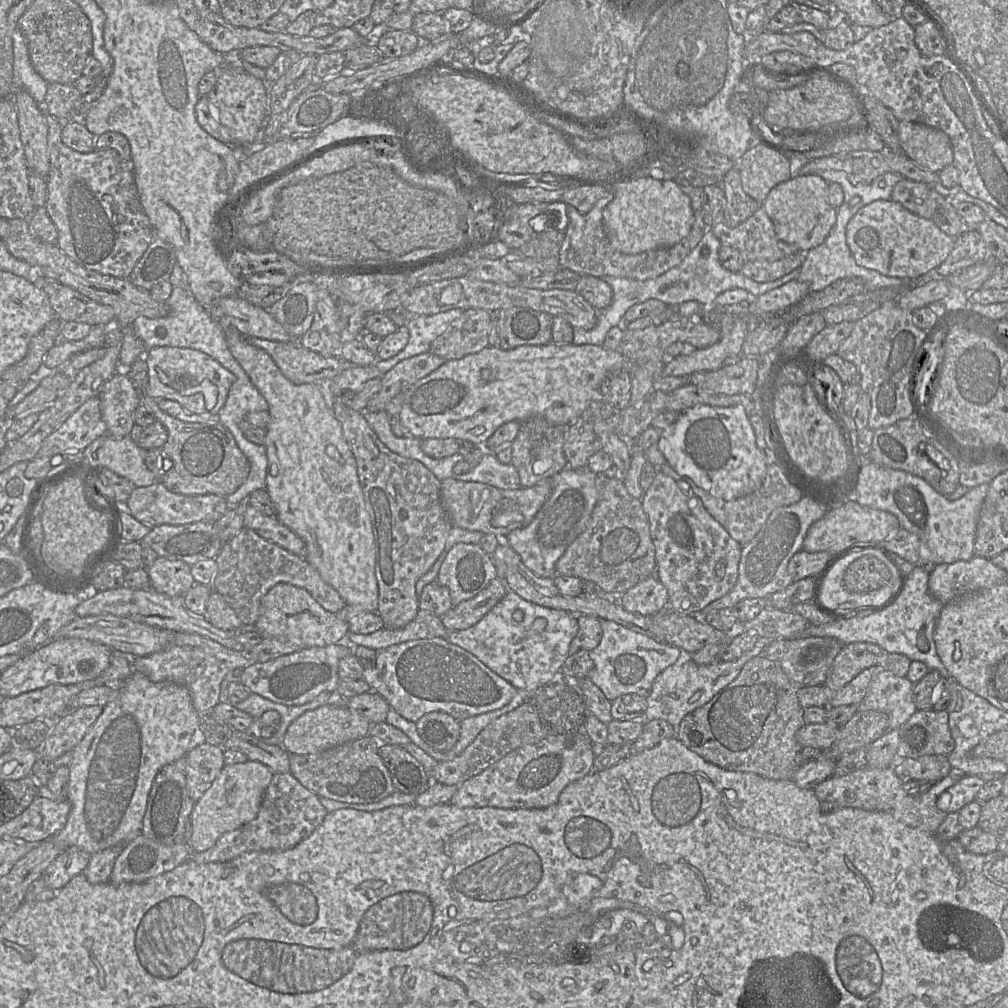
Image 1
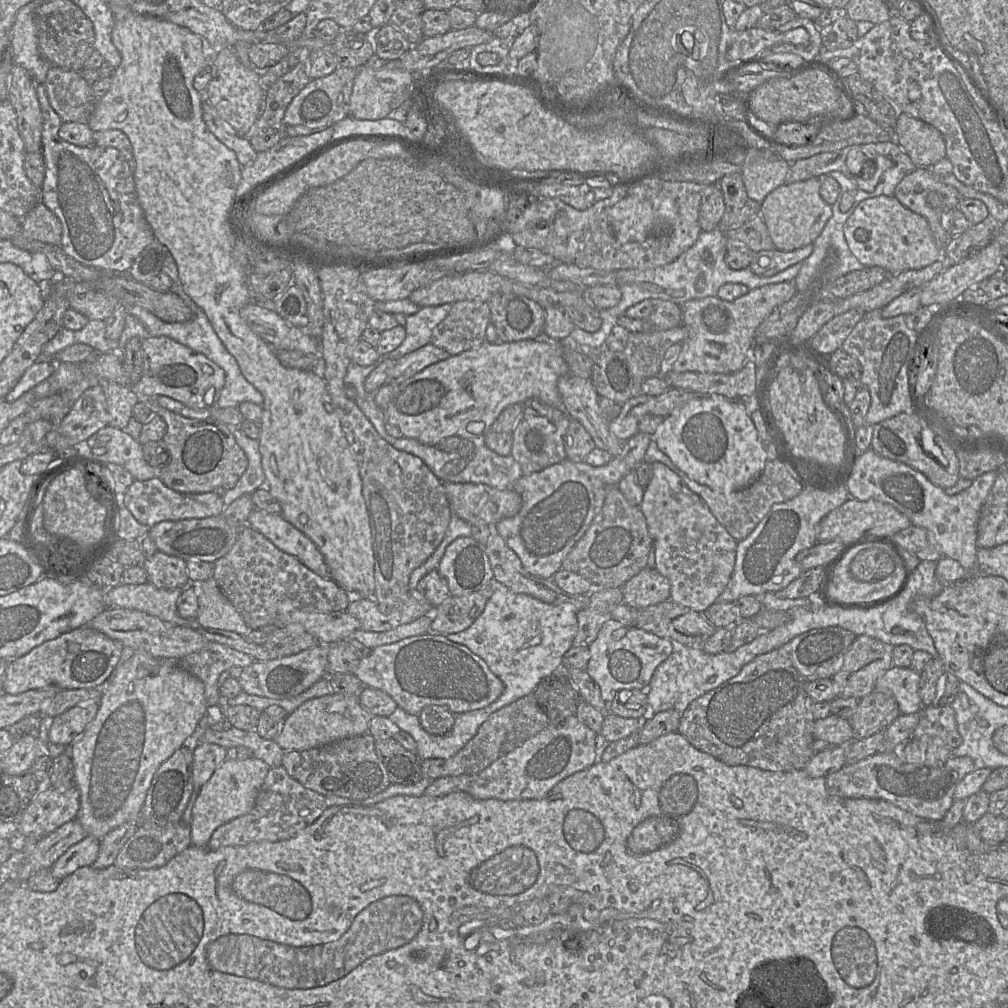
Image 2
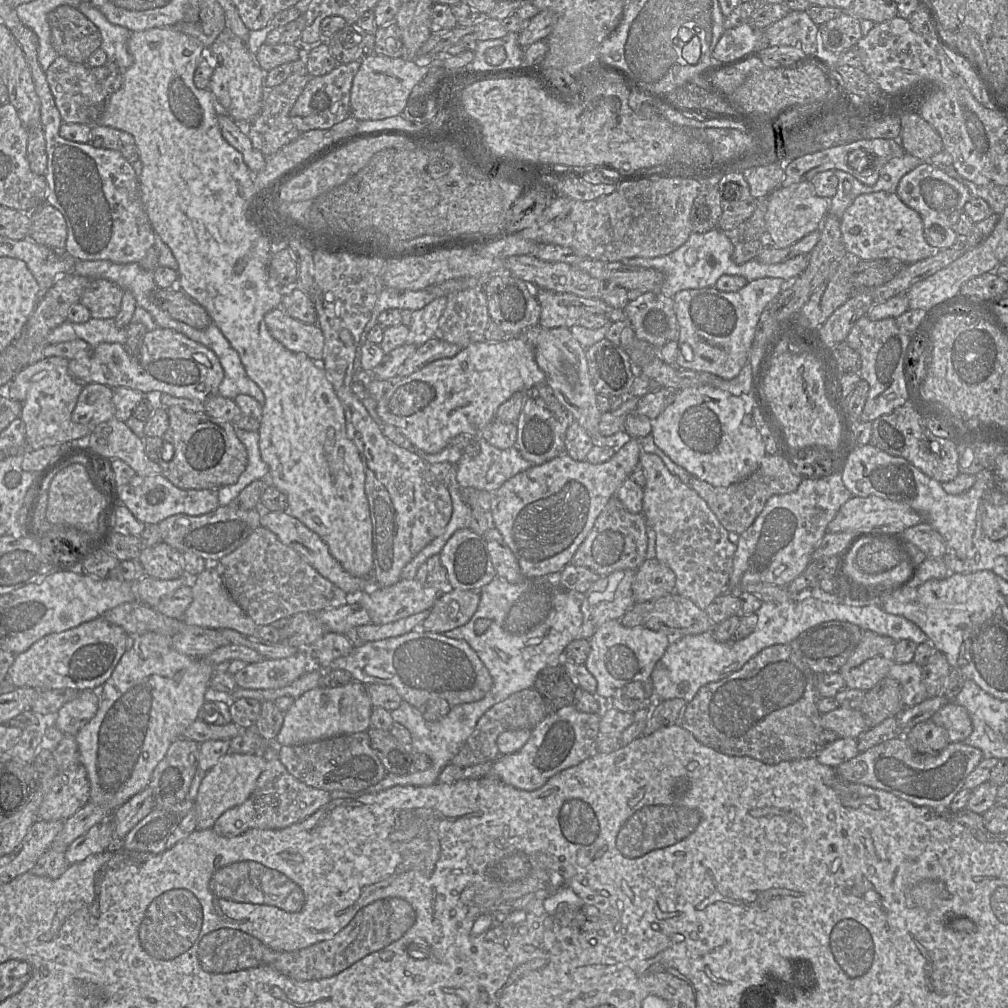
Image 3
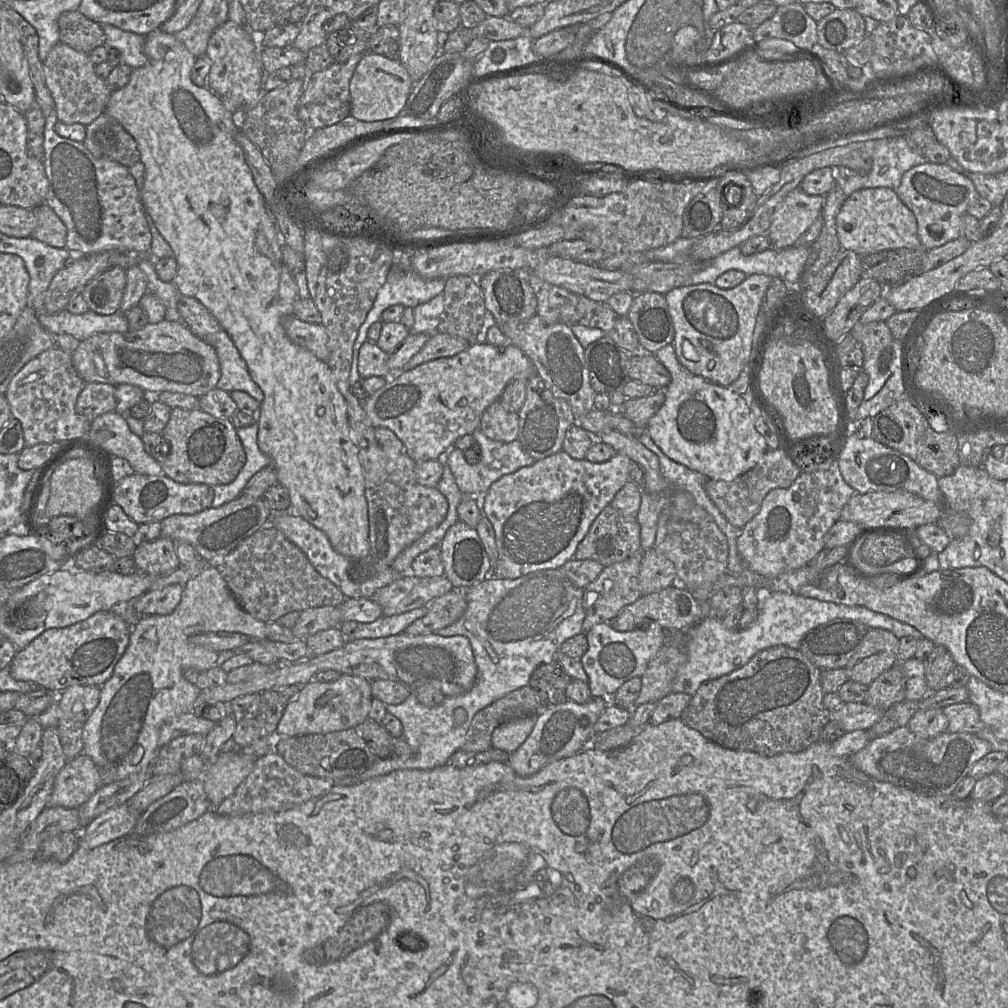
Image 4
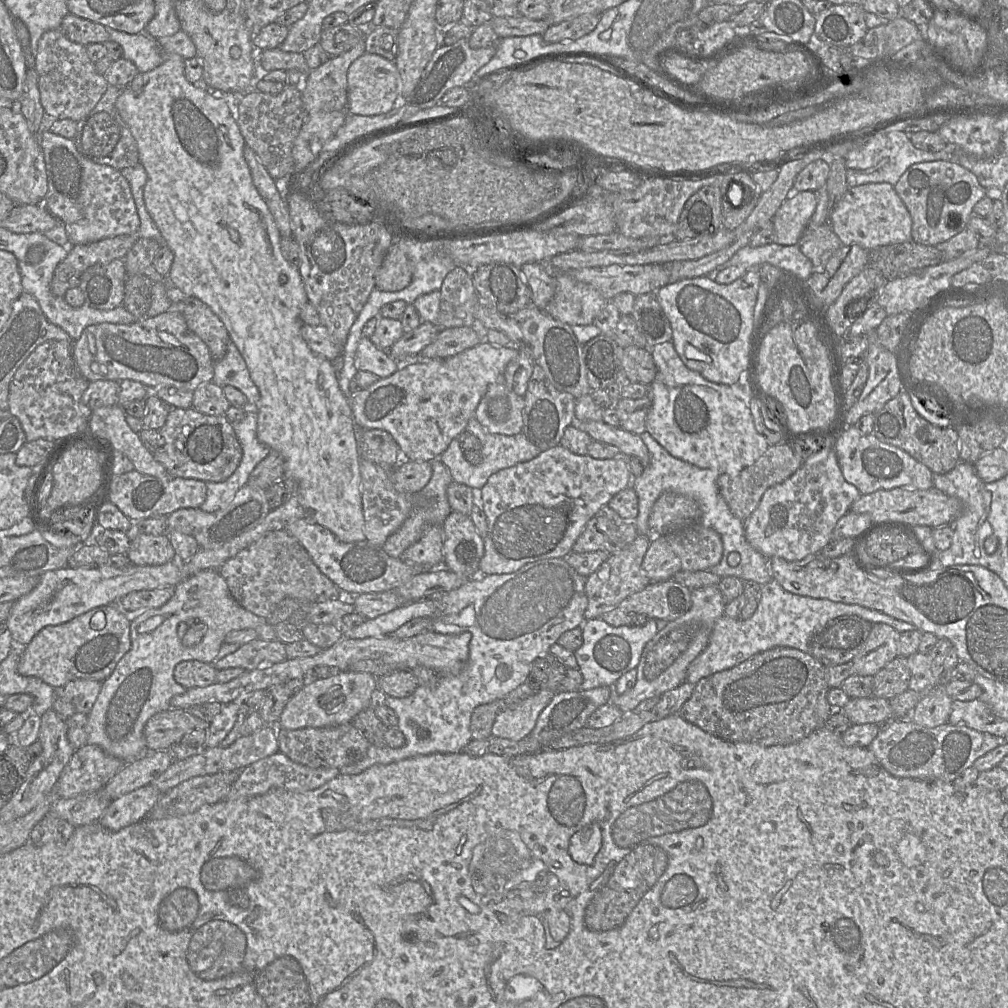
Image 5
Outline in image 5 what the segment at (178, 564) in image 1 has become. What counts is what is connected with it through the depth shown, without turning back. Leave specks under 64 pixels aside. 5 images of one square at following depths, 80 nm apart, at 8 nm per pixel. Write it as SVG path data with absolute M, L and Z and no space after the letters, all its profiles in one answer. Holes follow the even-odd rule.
M139 533L131 540L127 556L135 565L162 565L177 558L167 533Z

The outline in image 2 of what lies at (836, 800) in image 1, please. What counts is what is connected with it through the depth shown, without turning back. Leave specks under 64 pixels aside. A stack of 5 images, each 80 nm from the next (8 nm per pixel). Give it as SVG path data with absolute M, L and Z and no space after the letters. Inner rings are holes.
M899 751L878 752L825 777L827 792L841 798L865 798L885 800L894 806L929 821L943 820L954 802L954 791L958 783L975 770L970 757L950 756L940 767L917 768L906 764Z

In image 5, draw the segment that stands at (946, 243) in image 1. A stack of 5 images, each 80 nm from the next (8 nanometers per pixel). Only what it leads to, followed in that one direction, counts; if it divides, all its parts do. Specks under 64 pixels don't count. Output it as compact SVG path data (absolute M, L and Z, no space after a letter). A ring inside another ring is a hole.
M867 183L848 188L829 213L829 224L842 245L859 245L867 251L912 240L912 218L889 183Z

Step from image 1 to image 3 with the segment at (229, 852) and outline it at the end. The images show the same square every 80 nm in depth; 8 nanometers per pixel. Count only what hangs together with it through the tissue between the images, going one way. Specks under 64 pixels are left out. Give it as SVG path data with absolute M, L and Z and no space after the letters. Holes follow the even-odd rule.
M279 757L266 761L251 795L242 804L226 810L212 829L220 836L234 837L251 829L282 829L312 815L330 801L330 792L314 788L291 775Z

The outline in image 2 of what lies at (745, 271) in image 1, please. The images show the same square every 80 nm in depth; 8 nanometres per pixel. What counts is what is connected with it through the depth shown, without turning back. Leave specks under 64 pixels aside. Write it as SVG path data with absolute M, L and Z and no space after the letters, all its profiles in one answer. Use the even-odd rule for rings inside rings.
M813 244L788 252L778 249L763 250L755 254L749 268L761 277L774 276L790 266L803 262L811 255L812 251Z

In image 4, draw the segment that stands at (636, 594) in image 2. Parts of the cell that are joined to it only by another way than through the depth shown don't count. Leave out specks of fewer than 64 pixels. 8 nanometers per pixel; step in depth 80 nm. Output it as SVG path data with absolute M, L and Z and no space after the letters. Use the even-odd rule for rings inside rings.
M654 548L645 551L639 574L642 595L658 592L675 584L677 584L675 565Z

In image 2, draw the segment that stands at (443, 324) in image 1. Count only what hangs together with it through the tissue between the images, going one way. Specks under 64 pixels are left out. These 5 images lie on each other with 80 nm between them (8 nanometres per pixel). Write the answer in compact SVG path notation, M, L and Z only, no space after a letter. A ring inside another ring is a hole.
M451 305L427 306L407 316L406 338L397 349L382 357L399 359L430 343L434 328L447 316Z

